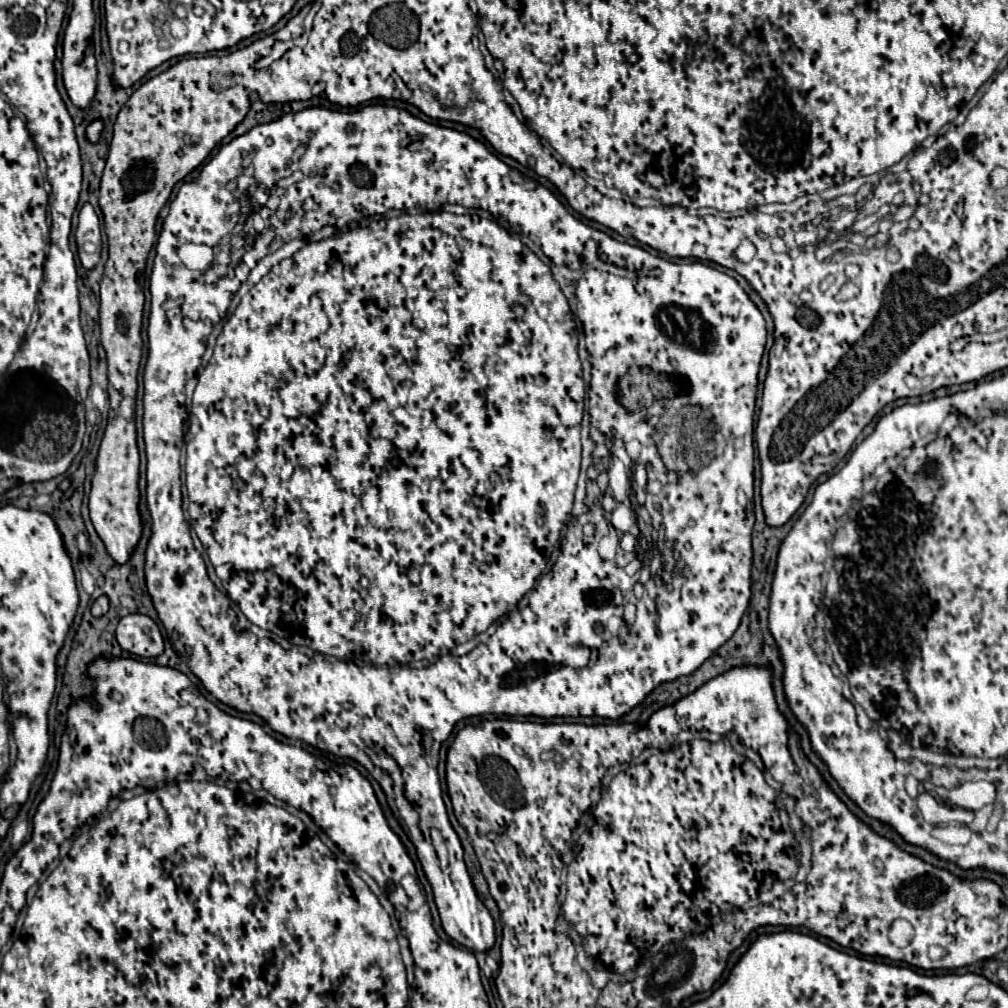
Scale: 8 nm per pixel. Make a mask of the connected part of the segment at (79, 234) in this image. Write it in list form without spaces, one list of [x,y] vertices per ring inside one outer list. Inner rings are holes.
[[[85,203],[79,211],[75,241],[81,265],[85,269],[93,269],[101,257],[101,229],[99,229],[99,217],[93,211],[91,203]]]

